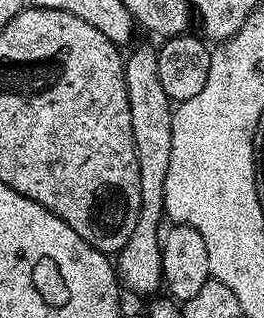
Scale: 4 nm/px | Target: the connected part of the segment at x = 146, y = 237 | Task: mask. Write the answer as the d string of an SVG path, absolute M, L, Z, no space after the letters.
M138 45L125 54L124 83L128 87L128 111L132 114L132 139L136 143L136 159L140 167L140 215L128 243L116 254L119 282L134 293L154 295L163 288L162 238L158 220L164 217L164 183L168 179L168 159L172 159L172 119L175 106L160 84L160 63L157 48Z

